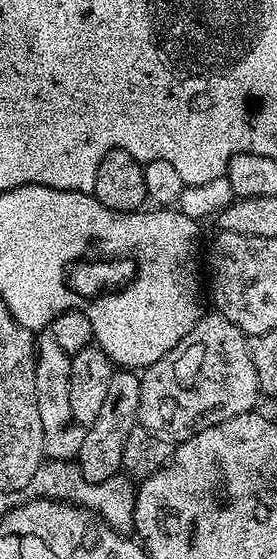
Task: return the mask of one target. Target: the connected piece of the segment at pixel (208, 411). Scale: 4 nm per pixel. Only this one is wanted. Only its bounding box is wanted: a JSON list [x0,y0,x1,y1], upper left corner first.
[138,313,261,445]

